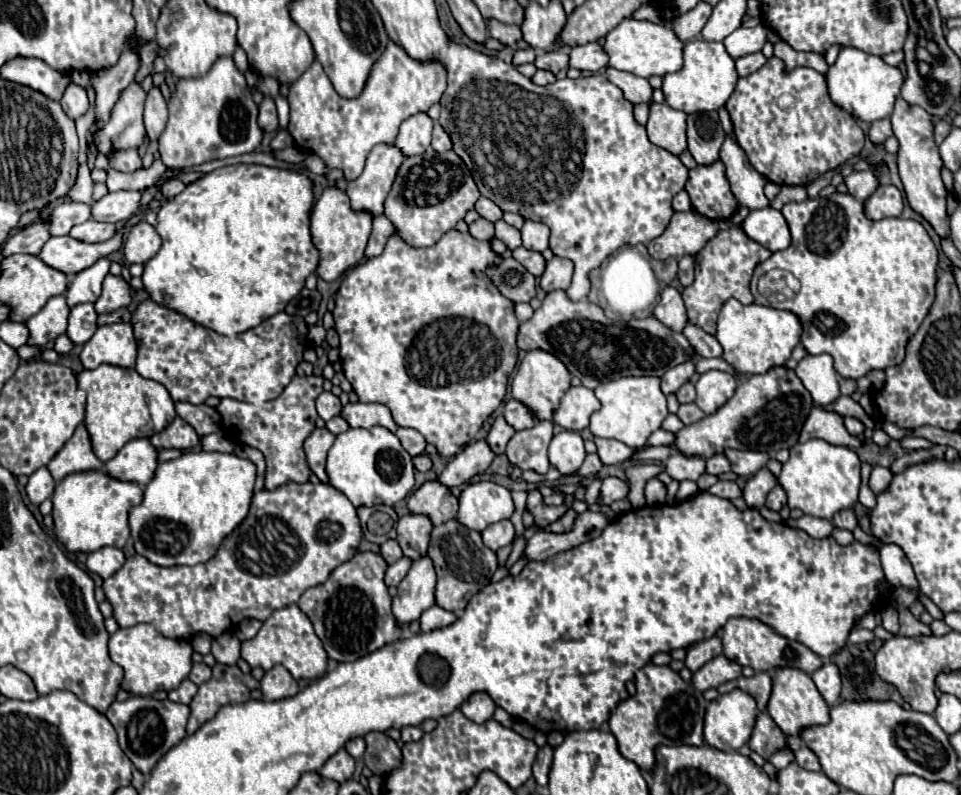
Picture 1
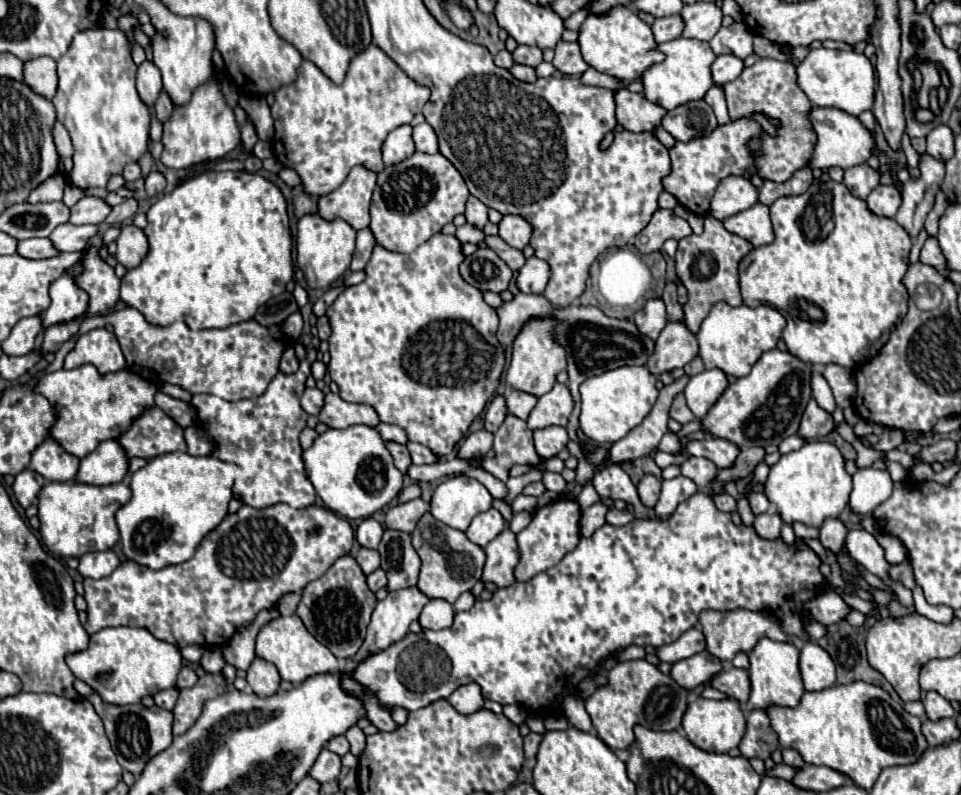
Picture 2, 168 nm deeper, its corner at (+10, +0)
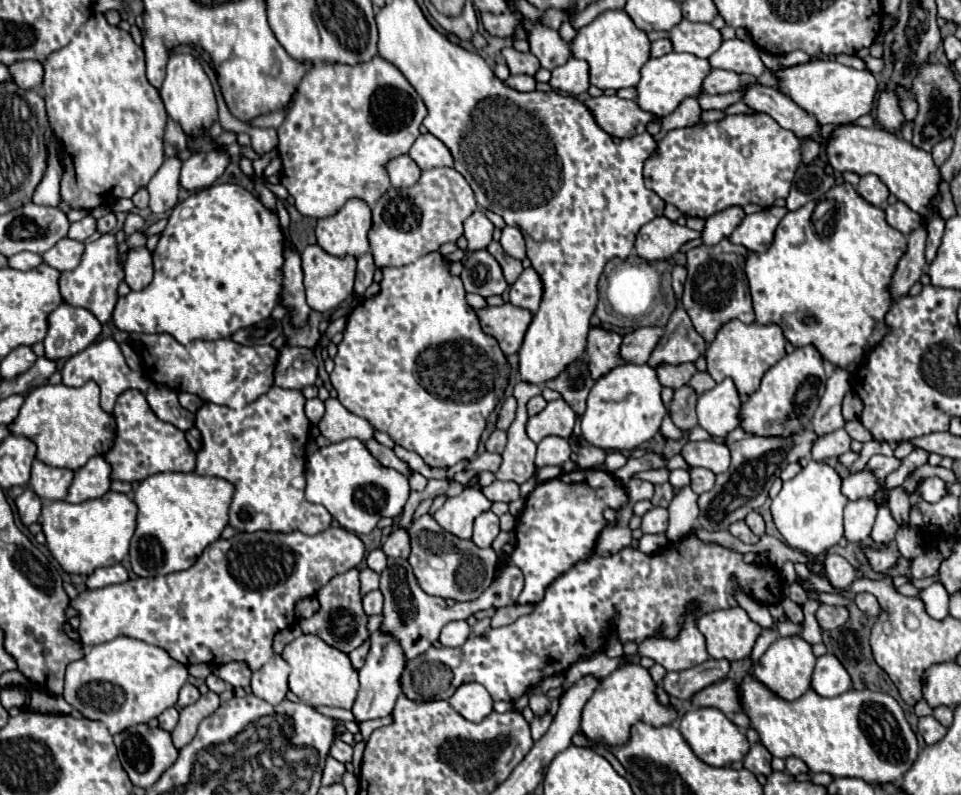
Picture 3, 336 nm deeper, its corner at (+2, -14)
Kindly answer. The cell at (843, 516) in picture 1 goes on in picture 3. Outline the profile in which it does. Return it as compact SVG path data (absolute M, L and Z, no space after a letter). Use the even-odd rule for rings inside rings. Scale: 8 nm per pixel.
M826 553L824 567L826 567L826 577L834 587L840 587L840 589L848 587L856 579L852 565L838 553Z

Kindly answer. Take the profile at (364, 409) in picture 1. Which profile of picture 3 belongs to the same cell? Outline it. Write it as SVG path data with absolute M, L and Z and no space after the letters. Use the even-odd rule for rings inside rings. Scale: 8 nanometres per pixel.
M332 397L326 401L326 413L318 423L318 427L320 427L320 433L332 443L338 443L350 437L366 443L366 439L374 437L374 427L370 427L366 419L350 413L338 399L332 399Z

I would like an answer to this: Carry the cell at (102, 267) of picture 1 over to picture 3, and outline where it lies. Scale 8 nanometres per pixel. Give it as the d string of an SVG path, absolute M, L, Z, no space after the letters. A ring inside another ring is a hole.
M62 303L48 317L48 333L44 339L48 359L66 359L86 349L102 331L100 321L84 307Z

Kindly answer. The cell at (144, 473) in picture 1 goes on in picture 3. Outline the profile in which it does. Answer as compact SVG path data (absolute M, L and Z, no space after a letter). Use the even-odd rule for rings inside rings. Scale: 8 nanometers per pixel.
M94 457L84 467L74 471L74 481L66 501L82 503L88 499L98 499L110 491L110 483L110 463L106 463L104 457Z

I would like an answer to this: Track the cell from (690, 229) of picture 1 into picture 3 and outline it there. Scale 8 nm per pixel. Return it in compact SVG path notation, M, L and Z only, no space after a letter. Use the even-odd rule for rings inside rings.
M656 217L638 231L636 253L646 261L670 259L684 243L700 237L698 231L682 227L666 217Z

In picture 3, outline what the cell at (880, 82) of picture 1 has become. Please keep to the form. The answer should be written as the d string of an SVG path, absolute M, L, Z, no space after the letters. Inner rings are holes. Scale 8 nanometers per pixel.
M766 51L760 53L764 65L778 75L778 89L784 95L790 95L796 105L800 105L804 111L812 113L822 125L840 125L840 123L854 123L862 115L872 113L874 103L876 103L876 91L878 83L870 71L858 71L852 67L846 67L838 61L822 61L814 59L784 71L778 71L778 57L770 55Z

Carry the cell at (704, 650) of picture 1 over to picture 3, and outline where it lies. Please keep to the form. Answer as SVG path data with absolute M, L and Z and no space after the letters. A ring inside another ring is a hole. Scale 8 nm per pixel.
M692 619L686 621L680 637L676 641L670 641L670 639L646 639L640 647L638 647L638 657L652 657L656 663L660 663L666 671L684 671L684 669L690 669L694 665L700 665L704 663L706 659L710 659L708 651L706 651L706 643L704 643L704 635L698 631L696 623Z

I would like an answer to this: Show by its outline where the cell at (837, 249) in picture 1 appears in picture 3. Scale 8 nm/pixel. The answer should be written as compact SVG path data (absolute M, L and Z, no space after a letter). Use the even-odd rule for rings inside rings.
M850 183L834 185L834 197L810 201L798 211L788 211L780 221L768 251L748 255L746 277L756 321L762 325L778 323L794 347L812 345L820 351L824 361L854 373L866 363L872 351L868 333L876 325L884 325L886 311L892 307L890 279L898 259L906 253L906 247L906 235L886 223L882 209L866 203Z

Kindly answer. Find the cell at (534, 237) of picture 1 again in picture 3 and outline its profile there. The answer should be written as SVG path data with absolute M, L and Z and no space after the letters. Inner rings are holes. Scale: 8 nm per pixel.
M506 227L502 231L502 239L500 239L500 245L504 247L504 251L508 255L512 255L514 259L524 259L526 257L526 243L524 243L524 237L520 233L518 227Z

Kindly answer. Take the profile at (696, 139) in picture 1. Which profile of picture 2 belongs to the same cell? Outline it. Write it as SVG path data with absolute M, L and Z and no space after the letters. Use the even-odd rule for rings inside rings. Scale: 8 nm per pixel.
M690 101L690 103L684 103L684 105L678 105L676 109L668 111L664 117L662 117L662 127L678 141L690 141L694 139L696 135L706 135L710 131L716 129L716 115L714 111L710 109L710 105L706 101Z

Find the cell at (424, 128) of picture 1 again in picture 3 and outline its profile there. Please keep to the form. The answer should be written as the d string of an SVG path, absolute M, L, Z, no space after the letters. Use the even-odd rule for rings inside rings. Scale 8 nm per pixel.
M400 155L386 165L390 181L394 187L410 187L420 177L420 167L410 159L410 155Z

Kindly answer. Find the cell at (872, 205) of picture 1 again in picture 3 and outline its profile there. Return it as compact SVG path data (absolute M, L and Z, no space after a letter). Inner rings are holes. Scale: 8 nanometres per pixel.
M902 201L888 205L884 209L884 213L886 213L888 225L892 225L894 229L898 229L904 235L908 235L910 231L914 231L920 225L920 215L916 211L912 211L910 207L906 207Z

